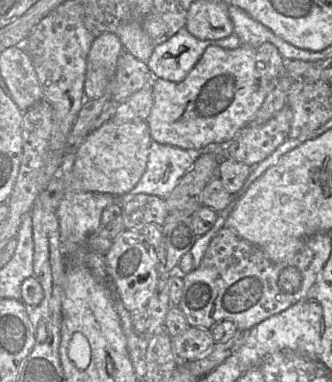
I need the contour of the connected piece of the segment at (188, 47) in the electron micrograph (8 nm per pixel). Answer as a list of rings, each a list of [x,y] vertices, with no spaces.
[[[182,28],[167,41],[156,44],[146,64],[153,77],[179,83],[196,65],[207,47],[236,49],[240,45],[235,34],[220,40],[200,40]]]

